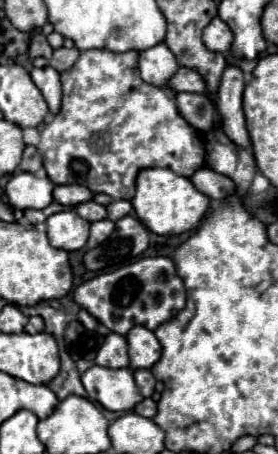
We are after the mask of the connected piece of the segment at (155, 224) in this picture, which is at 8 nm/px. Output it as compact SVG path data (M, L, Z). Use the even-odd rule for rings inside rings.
M142 169L136 179L136 193L132 197L136 217L156 235L180 235L192 231L204 219L210 199L200 193L188 177L176 175L170 169Z

